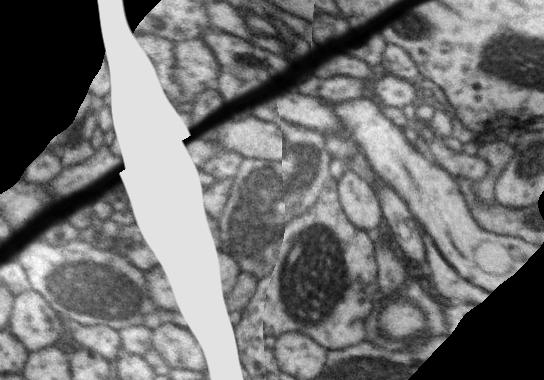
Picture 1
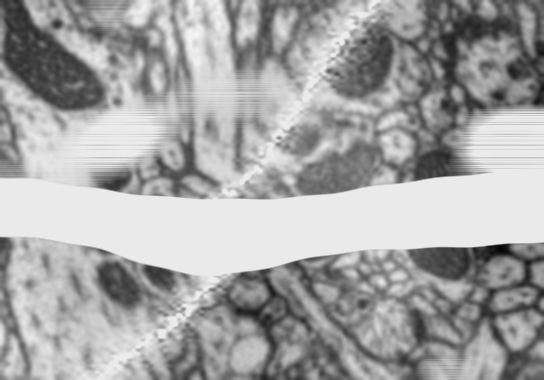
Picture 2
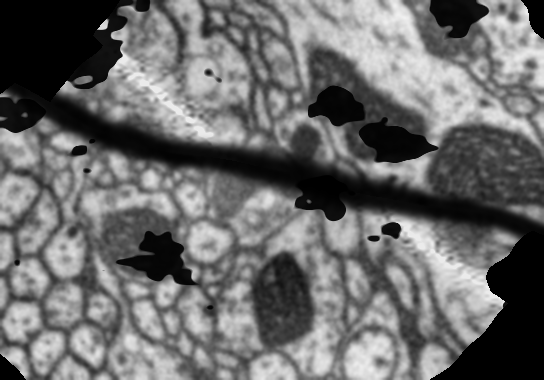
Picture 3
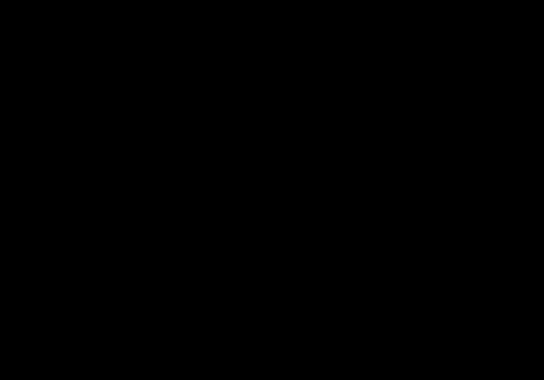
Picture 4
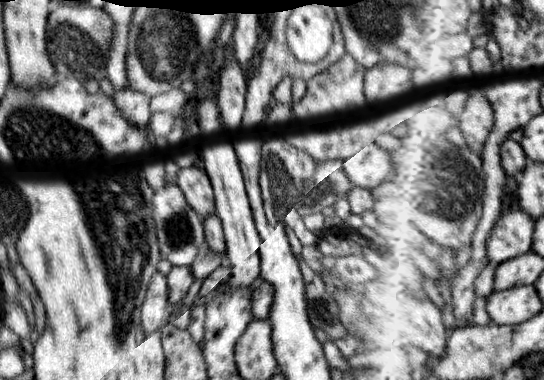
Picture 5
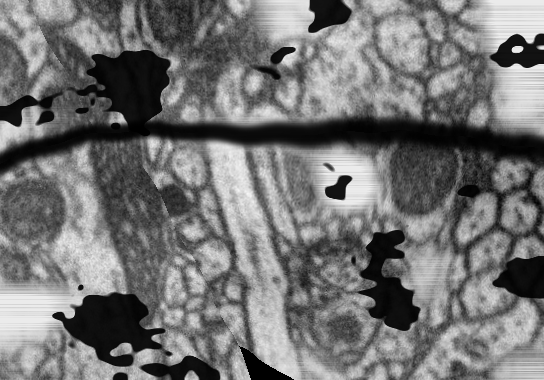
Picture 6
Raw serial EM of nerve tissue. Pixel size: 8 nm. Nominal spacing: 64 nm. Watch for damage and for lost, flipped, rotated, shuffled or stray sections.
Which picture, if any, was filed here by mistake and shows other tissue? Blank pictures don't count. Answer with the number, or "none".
none

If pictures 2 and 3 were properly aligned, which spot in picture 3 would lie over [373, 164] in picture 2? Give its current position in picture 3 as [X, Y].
[214, 210]

